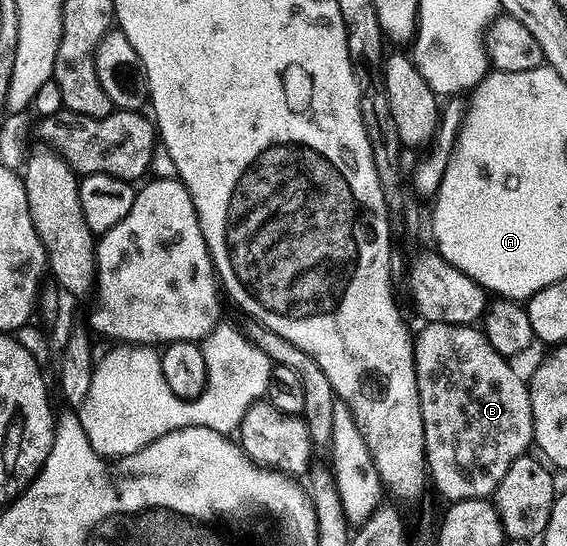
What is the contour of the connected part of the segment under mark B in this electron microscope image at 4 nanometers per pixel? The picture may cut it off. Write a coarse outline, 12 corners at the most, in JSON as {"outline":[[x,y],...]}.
{"outline":[[474,325],[414,342],[425,466],[489,498],[531,448],[524,377]]}

